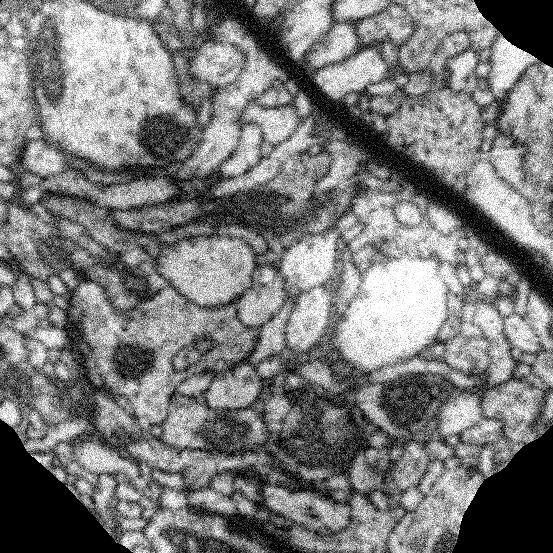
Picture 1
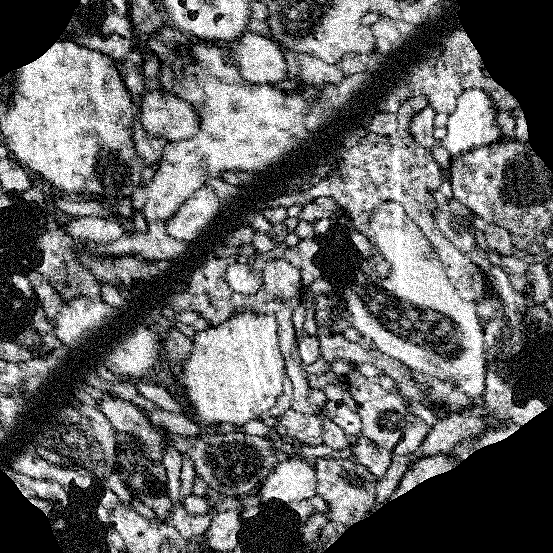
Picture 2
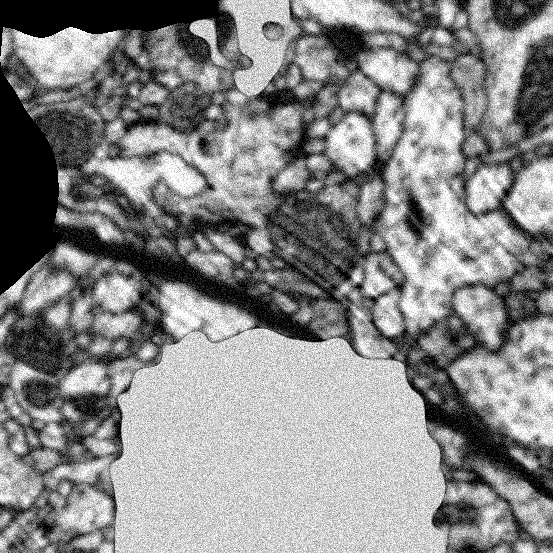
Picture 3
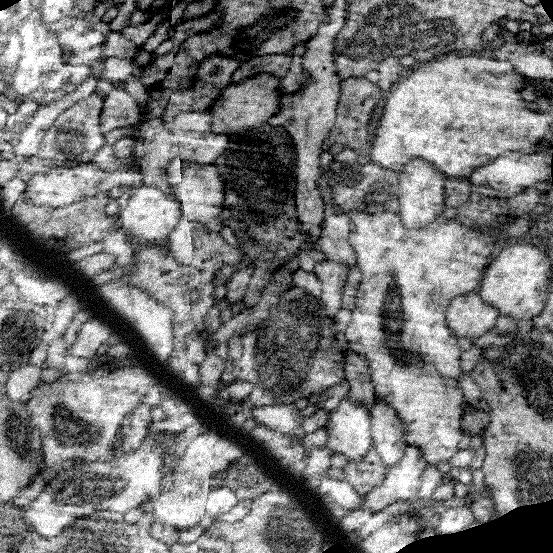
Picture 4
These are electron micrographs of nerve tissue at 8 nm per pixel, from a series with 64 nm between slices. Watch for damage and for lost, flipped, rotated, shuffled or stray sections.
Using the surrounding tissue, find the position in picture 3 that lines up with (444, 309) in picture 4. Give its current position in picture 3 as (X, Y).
(464, 205)

